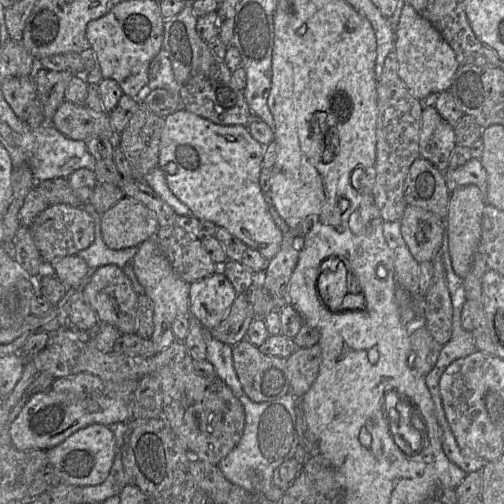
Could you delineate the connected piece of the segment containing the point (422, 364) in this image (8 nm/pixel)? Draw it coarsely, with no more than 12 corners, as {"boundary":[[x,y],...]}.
{"boundary":[[426,325],[414,330],[409,365],[426,377],[444,345]]}

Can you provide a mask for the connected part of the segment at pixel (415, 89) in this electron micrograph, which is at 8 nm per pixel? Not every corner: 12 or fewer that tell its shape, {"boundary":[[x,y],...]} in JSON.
{"boundary":[[407,3],[395,33],[413,97],[449,91],[460,67],[439,31]]}

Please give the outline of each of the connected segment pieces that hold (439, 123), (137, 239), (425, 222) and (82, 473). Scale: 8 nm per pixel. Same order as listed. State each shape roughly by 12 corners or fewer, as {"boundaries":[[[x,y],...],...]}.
{"boundaries":[[[425,107],[420,156],[445,172],[456,145],[454,127]],[[129,196],[102,214],[114,250],[139,247],[159,228]],[[407,205],[401,234],[418,263],[440,252],[445,219]],[[110,425],[79,429],[46,451],[62,483],[94,486],[117,454]]]}

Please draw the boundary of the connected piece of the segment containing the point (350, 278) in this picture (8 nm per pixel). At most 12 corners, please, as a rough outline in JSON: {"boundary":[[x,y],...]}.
{"boundary":[[339,262],[323,271],[318,286],[335,310],[346,296],[361,292],[354,272]]}

